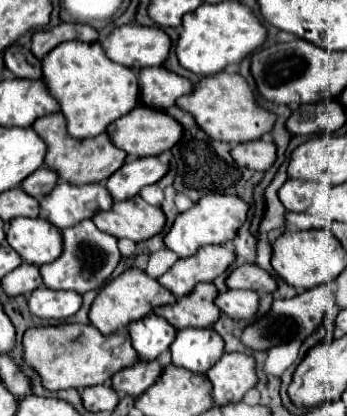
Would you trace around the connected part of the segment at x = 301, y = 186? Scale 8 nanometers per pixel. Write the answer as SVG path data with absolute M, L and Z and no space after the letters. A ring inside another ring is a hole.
M287 179L277 191L277 197L287 211L305 211L309 207L309 199L313 191L315 191L315 183L311 181Z

